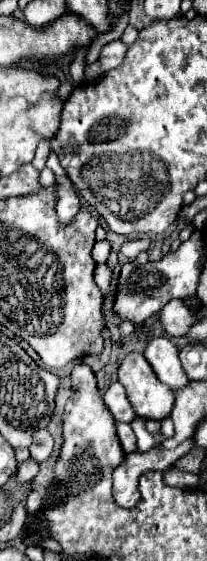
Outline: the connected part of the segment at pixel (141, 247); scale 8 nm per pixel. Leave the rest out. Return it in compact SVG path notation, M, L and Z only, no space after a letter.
M134 239L134 241L126 241L122 243L120 251L128 257L128 259L136 259L140 251L146 251L150 247L150 239Z

